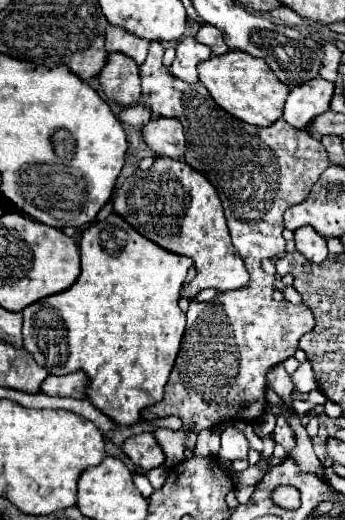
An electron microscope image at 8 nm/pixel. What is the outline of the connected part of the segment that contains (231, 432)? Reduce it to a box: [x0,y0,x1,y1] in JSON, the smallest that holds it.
[219,426,249,460]

